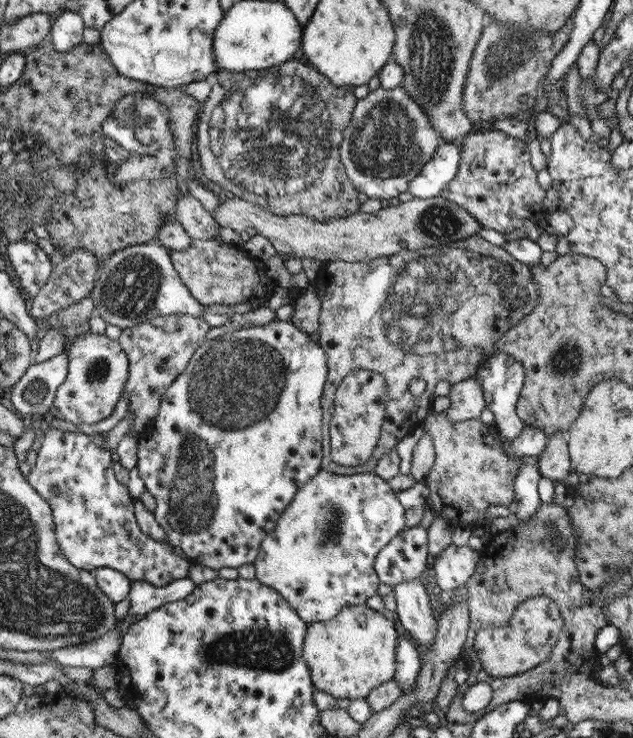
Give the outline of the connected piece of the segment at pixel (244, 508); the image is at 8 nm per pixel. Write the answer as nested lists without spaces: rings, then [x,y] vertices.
[[[280,319],[274,320],[271,324],[265,326],[256,326],[249,327],[246,329],[234,330],[234,332],[228,332],[228,334],[224,334],[224,336],[220,336],[215,340],[206,340],[204,341],[197,349],[196,352],[192,355],[190,362],[186,365],[186,368],[176,377],[173,384],[170,384],[162,396],[162,400],[160,402],[158,414],[156,414],[155,418],[151,421],[150,424],[150,434],[148,434],[148,438],[144,438],[142,440],[142,444],[138,446],[138,461],[136,463],[136,467],[140,472],[141,478],[144,481],[144,486],[150,493],[154,499],[156,499],[156,509],[154,509],[154,516],[156,522],[162,526],[164,532],[168,534],[170,538],[170,544],[179,549],[189,560],[195,564],[204,564],[204,566],[208,566],[208,568],[212,568],[212,570],[219,570],[220,568],[228,567],[228,568],[238,568],[243,564],[250,564],[254,562],[254,559],[258,556],[260,545],[262,539],[268,535],[268,533],[274,530],[276,523],[278,522],[278,517],[286,510],[286,507],[290,505],[296,491],[301,486],[304,486],[310,479],[312,479],[320,470],[323,459],[323,446],[322,446],[322,419],[323,419],[323,410],[321,398],[323,395],[324,387],[326,386],[328,378],[328,361],[326,358],[326,354],[324,354],[324,349],[322,349],[321,345],[315,342],[308,334],[304,333],[301,329],[299,330],[291,324],[291,322],[281,322]]]

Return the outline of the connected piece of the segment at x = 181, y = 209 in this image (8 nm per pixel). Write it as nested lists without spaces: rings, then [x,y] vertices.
[[[181,194],[173,205],[173,213],[183,230],[194,240],[218,238],[219,225],[191,194]]]

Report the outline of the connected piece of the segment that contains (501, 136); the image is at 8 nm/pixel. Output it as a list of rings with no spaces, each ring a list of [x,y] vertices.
[[[491,128],[475,129],[461,140],[458,172],[441,196],[464,208],[483,228],[502,235],[523,228],[524,219],[543,226],[547,214],[541,203],[546,190],[537,180],[526,142]]]

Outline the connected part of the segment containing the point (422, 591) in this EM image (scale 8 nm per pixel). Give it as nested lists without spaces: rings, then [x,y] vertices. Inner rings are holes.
[[[421,578],[404,579],[393,587],[397,600],[396,612],[400,624],[409,636],[416,642],[420,651],[426,651],[434,643],[434,634],[438,622],[434,618],[430,598]]]

